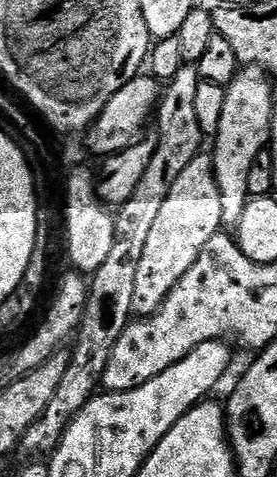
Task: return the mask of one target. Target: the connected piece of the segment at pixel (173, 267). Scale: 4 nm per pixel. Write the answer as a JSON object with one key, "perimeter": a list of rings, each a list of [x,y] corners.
{"perimeter":[[[199,155],[184,167],[180,179],[172,183],[168,199],[164,199],[164,208],[152,226],[148,235],[148,244],[144,247],[144,256],[140,259],[140,268],[136,270],[136,283],[132,294],[132,307],[138,317],[151,317],[164,299],[184,279],[188,267],[196,263],[204,243],[212,239],[223,228],[220,215],[220,187],[214,178],[214,163],[209,156]]]}

